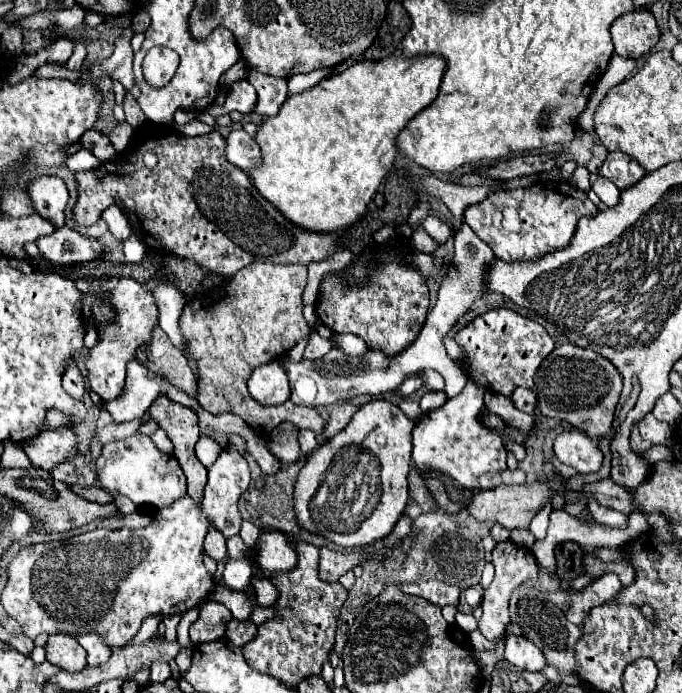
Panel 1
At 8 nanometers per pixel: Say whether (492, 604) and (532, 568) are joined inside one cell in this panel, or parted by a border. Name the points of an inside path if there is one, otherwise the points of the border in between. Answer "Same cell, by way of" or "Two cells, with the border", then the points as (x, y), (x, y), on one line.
Same cell, by way of (505, 592)

